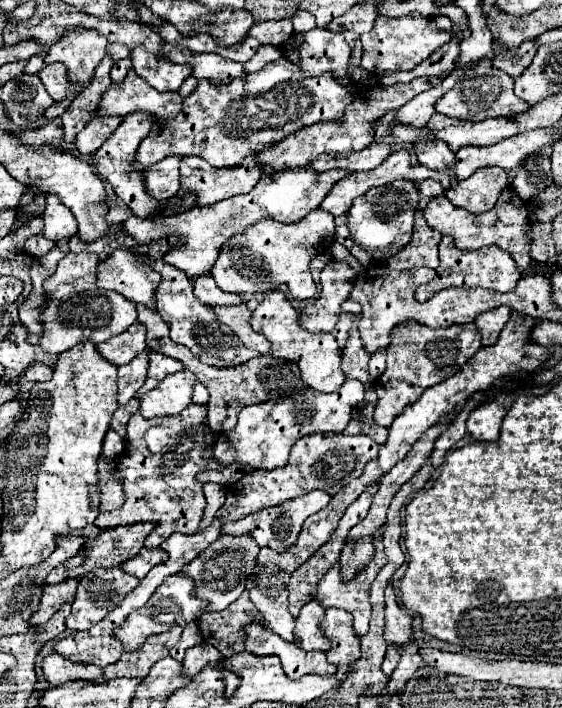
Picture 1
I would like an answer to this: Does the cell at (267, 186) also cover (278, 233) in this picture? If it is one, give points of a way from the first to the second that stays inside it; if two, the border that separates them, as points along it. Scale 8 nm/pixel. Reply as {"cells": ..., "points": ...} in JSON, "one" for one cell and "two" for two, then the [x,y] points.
{"cells":"two","points":[[238,235],[263,218],[276,219],[276,221],[290,224],[300,221],[308,213],[314,211]]}

